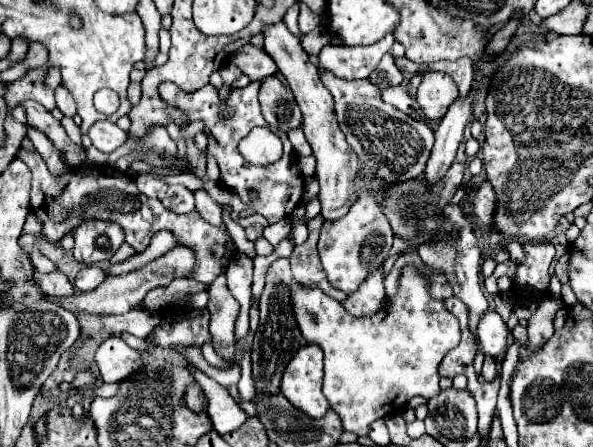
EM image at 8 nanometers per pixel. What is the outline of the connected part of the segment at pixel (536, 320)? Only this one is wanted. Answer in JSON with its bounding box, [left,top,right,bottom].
[529,297,565,347]

